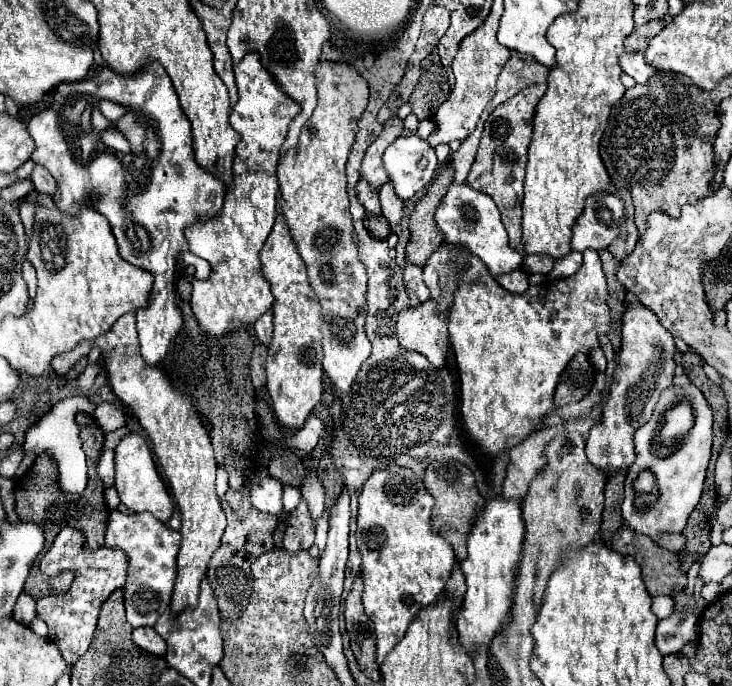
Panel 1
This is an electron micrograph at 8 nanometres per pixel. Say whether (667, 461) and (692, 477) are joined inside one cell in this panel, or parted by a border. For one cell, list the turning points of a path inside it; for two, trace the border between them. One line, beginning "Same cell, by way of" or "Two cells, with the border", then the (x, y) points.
Same cell, by way of (685, 470)

